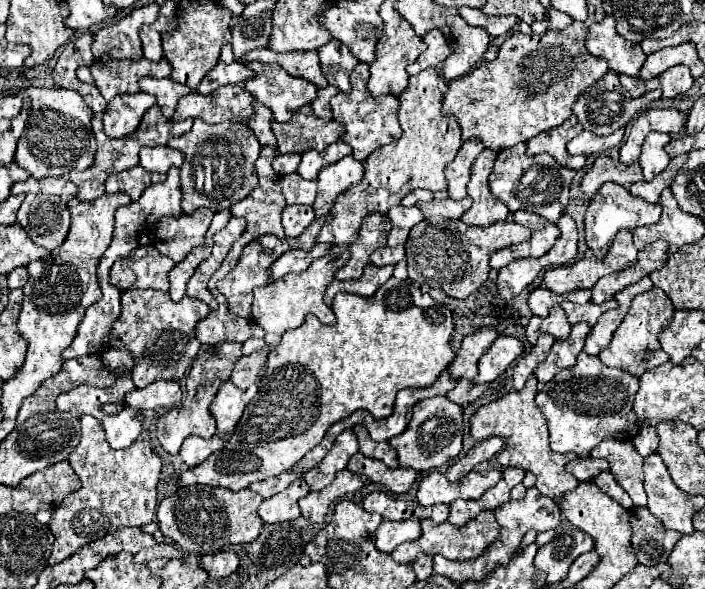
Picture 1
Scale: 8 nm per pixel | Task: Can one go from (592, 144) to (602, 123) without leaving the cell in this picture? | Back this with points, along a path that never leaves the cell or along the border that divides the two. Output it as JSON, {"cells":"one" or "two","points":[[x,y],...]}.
{"cells":"two","points":[[583,130],[593,132],[598,136],[609,136],[610,134],[612,134],[612,132],[615,132],[620,128],[625,128]]}

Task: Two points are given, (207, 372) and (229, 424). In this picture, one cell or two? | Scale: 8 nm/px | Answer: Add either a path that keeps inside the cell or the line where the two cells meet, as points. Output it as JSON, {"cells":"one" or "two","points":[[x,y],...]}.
{"cells":"two","points":[[218,434],[217,422],[210,412],[210,406],[222,384],[231,379]]}

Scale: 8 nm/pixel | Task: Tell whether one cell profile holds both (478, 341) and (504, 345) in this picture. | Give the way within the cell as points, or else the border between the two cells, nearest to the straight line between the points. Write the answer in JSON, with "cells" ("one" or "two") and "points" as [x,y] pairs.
{"cells":"two","points":[[474,381],[474,378],[478,375],[478,360],[492,346],[499,334]]}

